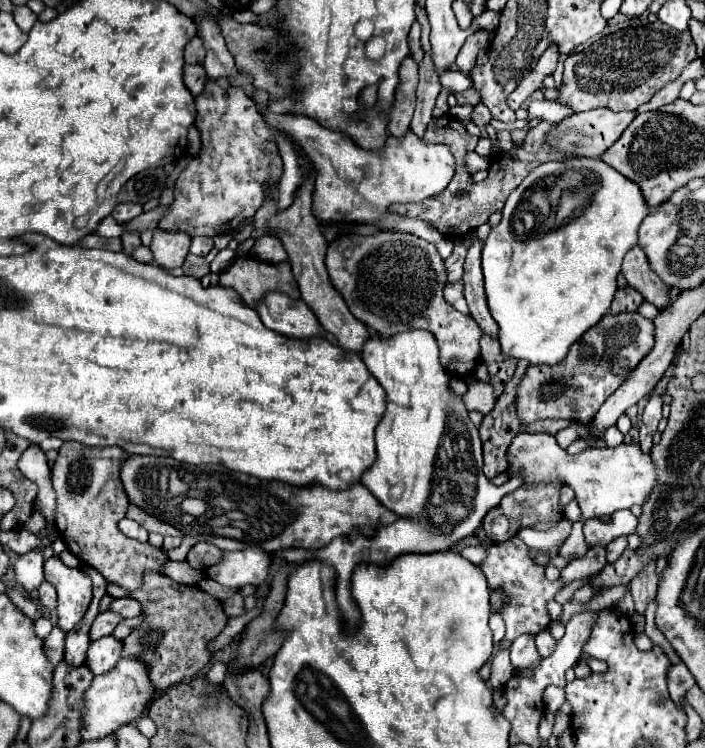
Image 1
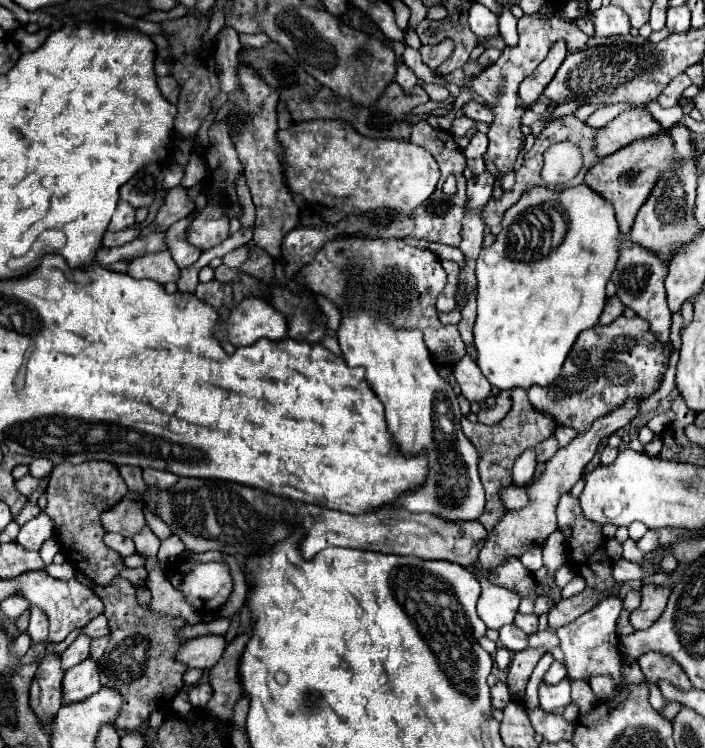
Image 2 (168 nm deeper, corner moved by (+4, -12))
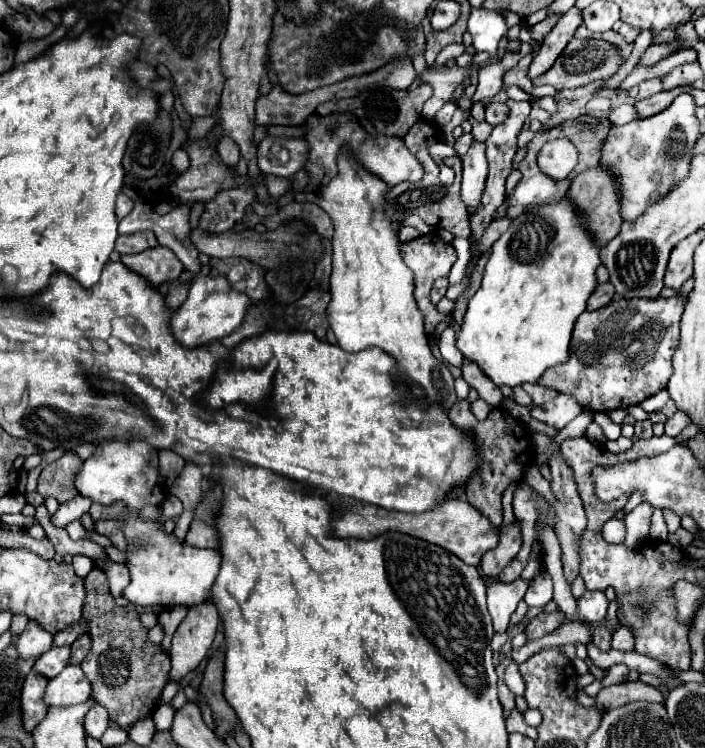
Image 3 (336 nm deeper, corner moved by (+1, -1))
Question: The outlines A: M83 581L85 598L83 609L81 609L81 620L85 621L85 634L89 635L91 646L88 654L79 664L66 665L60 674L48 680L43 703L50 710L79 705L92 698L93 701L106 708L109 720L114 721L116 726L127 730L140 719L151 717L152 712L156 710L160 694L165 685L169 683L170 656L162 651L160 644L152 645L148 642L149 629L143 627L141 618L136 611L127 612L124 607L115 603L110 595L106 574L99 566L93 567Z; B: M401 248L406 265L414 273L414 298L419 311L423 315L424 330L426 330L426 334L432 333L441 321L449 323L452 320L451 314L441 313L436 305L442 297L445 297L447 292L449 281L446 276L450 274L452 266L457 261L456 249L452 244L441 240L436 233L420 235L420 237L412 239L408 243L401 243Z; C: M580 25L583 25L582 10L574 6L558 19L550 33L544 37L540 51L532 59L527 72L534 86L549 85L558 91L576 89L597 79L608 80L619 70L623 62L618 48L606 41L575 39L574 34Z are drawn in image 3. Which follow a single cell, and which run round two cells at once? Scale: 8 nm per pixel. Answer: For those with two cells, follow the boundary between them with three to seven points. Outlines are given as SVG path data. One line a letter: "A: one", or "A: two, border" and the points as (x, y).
A: two, border (79, 664), (80, 670), (90, 685), (91, 697)
B: two, border (445, 277), (441, 275), (429, 290), (429, 299), (435, 305)
C: two, border (573, 37), (549, 67), (531, 80)

